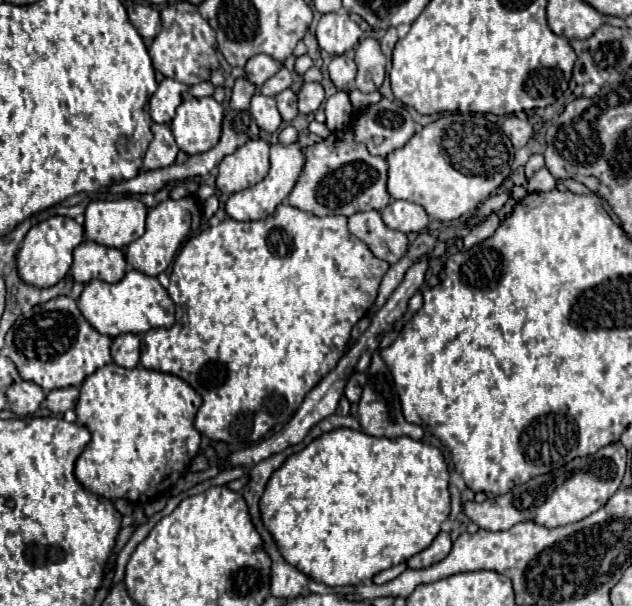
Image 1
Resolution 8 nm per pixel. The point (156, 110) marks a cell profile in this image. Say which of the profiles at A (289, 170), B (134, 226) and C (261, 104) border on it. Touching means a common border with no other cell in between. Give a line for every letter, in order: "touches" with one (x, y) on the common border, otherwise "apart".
A: apart
B: apart
C: apart

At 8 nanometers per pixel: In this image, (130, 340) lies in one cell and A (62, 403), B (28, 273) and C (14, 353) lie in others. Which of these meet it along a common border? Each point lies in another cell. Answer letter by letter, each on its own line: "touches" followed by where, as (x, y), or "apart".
A: apart
B: apart
C: touches (110, 350)

